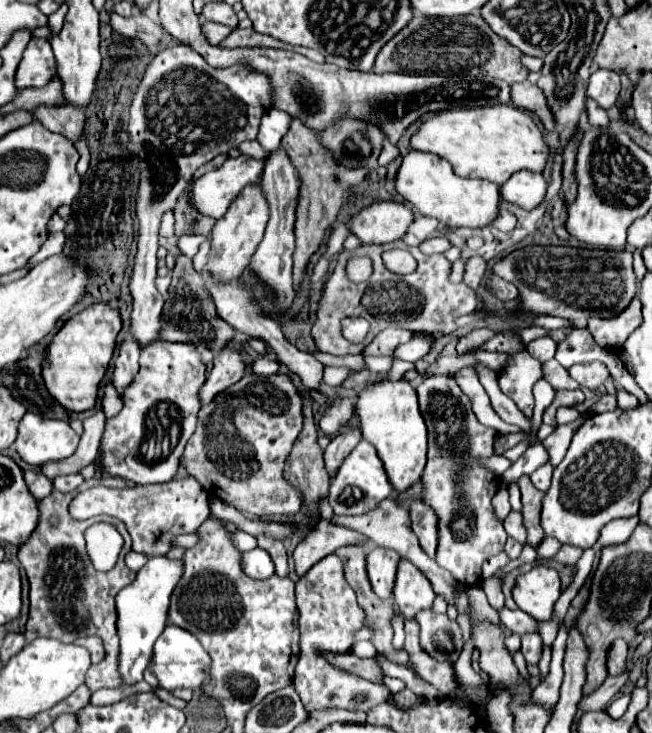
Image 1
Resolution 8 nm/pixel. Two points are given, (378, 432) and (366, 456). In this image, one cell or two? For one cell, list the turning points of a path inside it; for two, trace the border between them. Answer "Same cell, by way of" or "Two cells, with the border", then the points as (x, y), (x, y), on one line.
Two cells, with the border (362, 438), (366, 439), (376, 448), (378, 456), (383, 460), (386, 474), (394, 485), (394, 493)

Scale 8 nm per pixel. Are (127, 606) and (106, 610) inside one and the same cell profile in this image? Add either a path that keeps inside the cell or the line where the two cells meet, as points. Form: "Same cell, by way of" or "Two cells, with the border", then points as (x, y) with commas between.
Two cells, with the border (123, 685), (123, 678), (120, 675), (118, 666), (120, 643), (115, 599), (126, 586), (134, 583), (136, 573)

